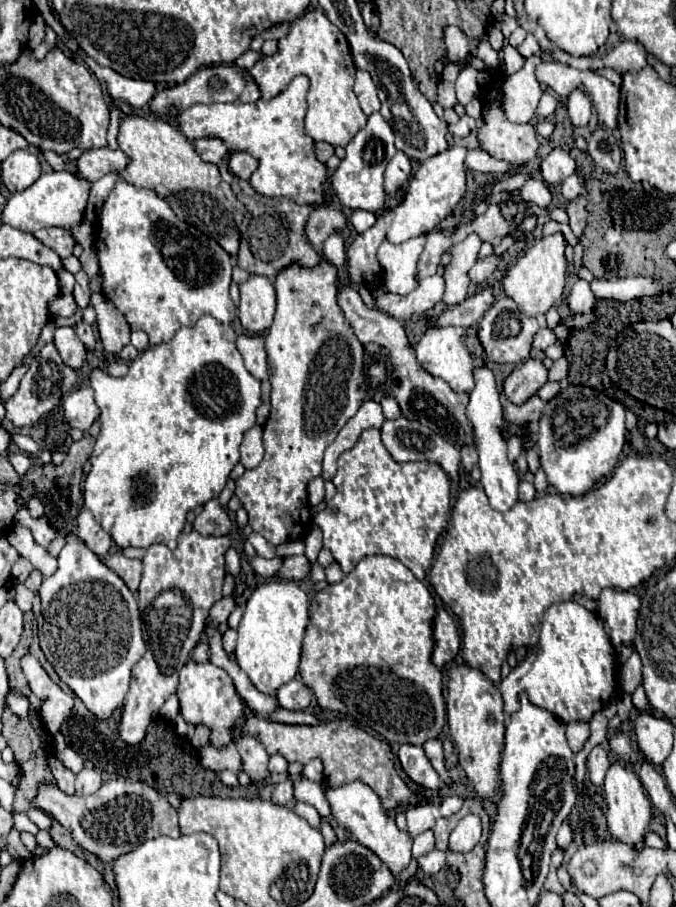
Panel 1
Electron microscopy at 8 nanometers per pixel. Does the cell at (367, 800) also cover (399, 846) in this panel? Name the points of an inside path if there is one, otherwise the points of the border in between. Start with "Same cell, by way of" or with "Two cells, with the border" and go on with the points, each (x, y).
Same cell, by way of (393, 842)

